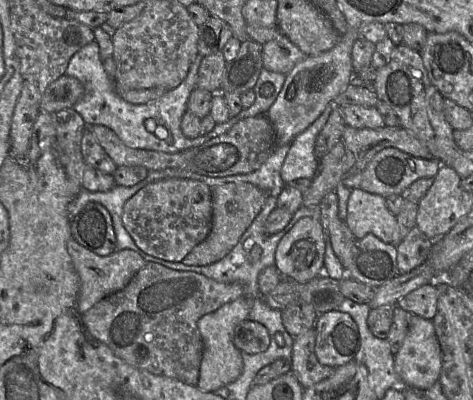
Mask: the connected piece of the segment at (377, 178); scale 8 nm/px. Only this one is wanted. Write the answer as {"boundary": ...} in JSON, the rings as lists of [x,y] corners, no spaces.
{"boundary":[[[397,148],[379,151],[354,179],[354,188],[386,197],[402,193],[420,178],[435,178],[441,163],[414,157]]]}

